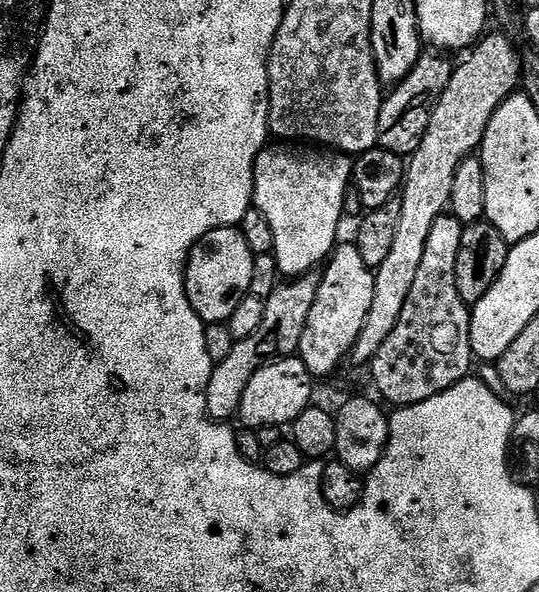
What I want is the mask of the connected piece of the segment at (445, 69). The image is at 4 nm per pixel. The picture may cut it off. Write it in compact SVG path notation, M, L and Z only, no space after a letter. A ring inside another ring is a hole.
M439 52L420 53L417 64L413 64L409 76L394 83L386 91L379 117L378 149L413 156L417 148L421 148L421 140L425 140L425 132L433 116L433 108L437 108L437 100L441 100L441 92L445 92L445 87L448 86L451 78L453 62L447 58L450 57Z

